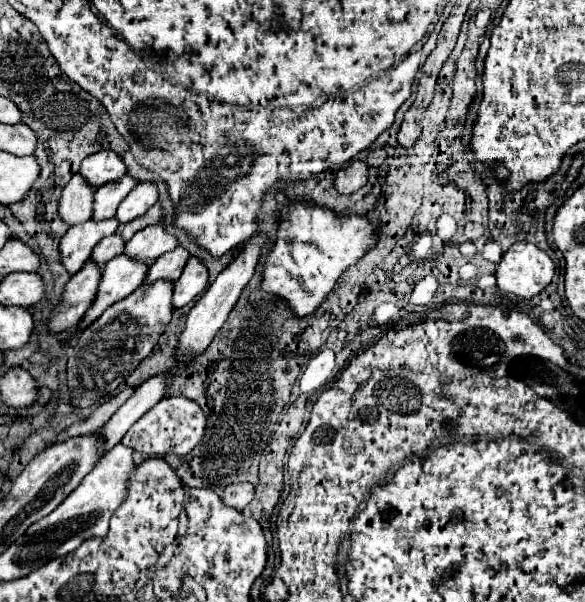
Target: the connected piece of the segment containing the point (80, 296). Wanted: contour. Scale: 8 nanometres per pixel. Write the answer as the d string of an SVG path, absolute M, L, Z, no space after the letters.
M85 262L85 266L75 276L71 276L71 280L65 286L63 298L57 306L57 312L61 314L51 314L49 324L51 332L63 332L81 322L87 308L95 300L95 292L99 288L99 276L101 268L91 262Z

